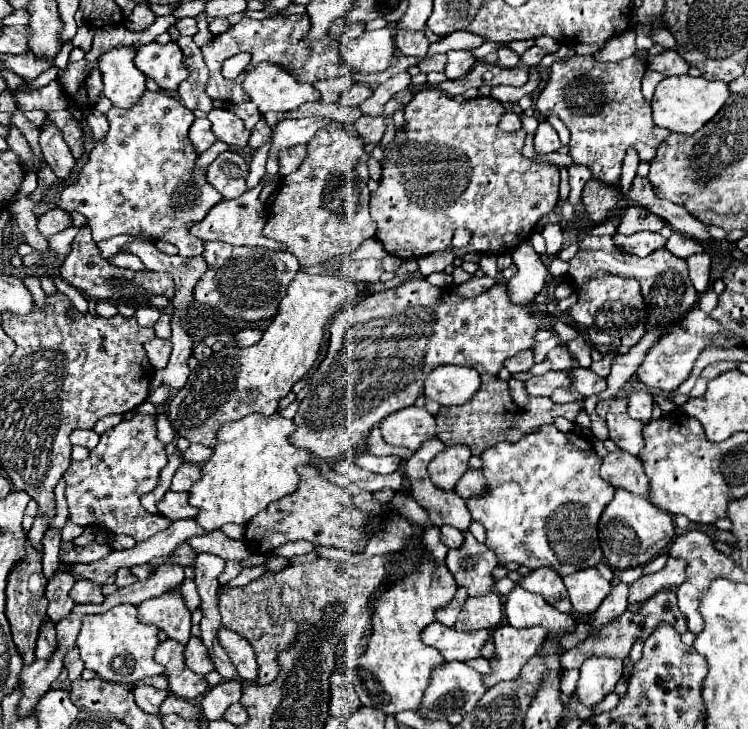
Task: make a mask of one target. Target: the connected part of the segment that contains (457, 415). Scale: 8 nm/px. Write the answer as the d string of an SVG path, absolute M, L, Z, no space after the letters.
M482 374L482 386L478 390L478 394L474 394L474 398L462 406L450 406L450 408L440 408L440 412L436 414L436 422L438 422L438 438L444 442L444 444L466 444L470 448L470 452L474 456L480 456L482 450L498 444L498 442L518 442L520 438L524 438L526 434L530 432L536 432L540 430L542 426L546 424L554 424L554 420L558 416L566 416L570 422L574 422L576 414L583 409L582 406L578 406L576 402L570 402L570 404L556 404L552 402L550 398L536 398L536 396L528 396L528 402L524 406L518 406L512 396L510 396L510 390L508 390L508 384L504 380L500 380L498 376L490 376L490 374Z

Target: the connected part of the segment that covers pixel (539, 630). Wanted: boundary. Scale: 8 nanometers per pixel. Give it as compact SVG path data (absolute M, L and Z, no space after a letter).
M498 626L492 634L492 640L496 644L496 656L490 658L492 674L486 674L486 688L504 682L514 680L522 666L538 652L546 638L548 630L542 626L534 628L514 628L514 626Z

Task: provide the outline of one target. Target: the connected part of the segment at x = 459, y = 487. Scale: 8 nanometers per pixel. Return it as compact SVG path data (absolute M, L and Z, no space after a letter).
M468 470L468 472L460 478L460 482L456 484L454 490L466 500L466 498L470 498L470 494L482 490L482 486L484 486L482 474L478 474L478 470Z

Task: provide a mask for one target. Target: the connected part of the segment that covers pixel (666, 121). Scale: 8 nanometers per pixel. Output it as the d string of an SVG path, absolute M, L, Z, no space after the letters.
M688 74L684 76L668 76L664 78L652 98L652 110L654 110L654 122L662 128L668 128L670 132L678 134L694 134L700 130L710 118L718 114L718 110L726 104L726 100L732 96L726 82L712 82L706 78L692 78Z

